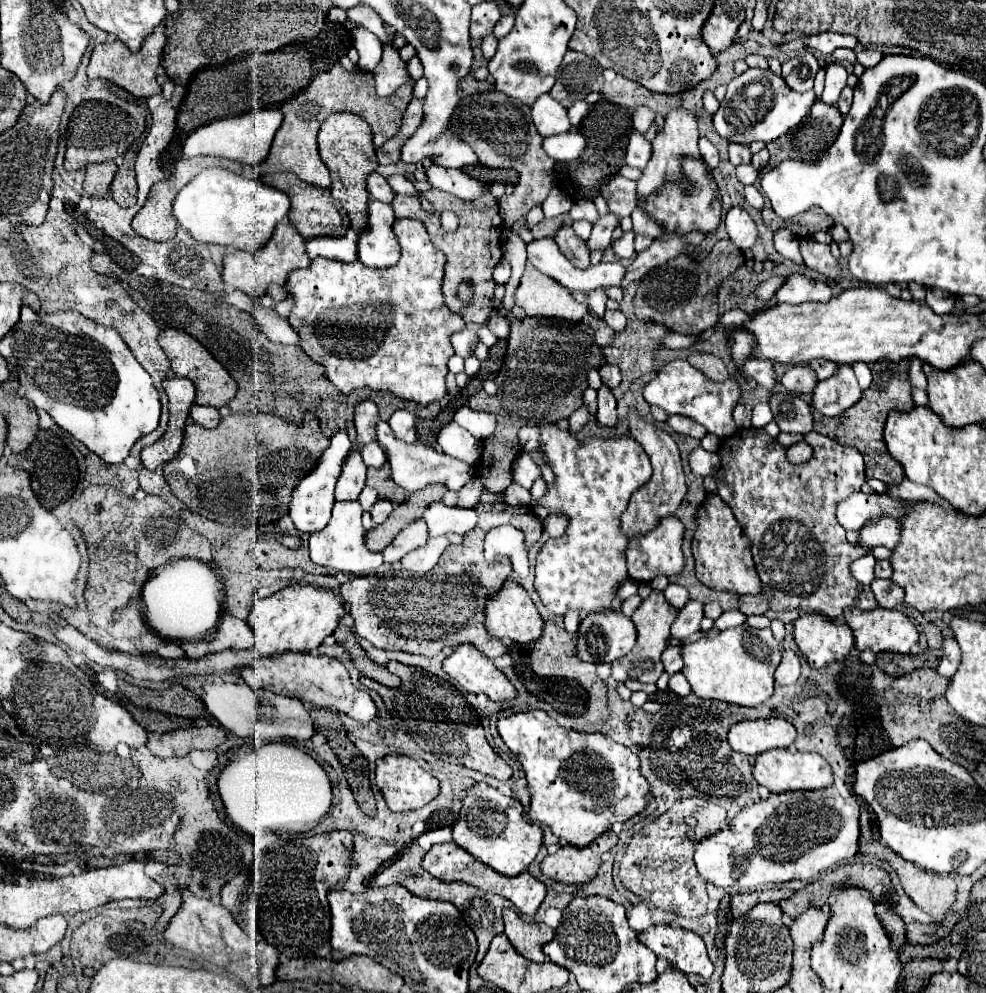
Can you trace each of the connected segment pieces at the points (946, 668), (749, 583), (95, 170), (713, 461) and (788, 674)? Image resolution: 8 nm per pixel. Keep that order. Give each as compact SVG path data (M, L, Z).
M942 637L942 645L944 645L942 647L944 655L940 659L938 673L944 675L946 679L950 679L956 673L958 665L960 665L960 647L958 647L958 643L956 643L954 637Z
M706 495L704 503L696 513L696 531L692 539L692 553L696 561L696 577L700 583L716 589L716 591L730 591L730 593L760 593L762 585L758 573L752 563L750 543L742 533L732 509L718 497Z
M114 161L104 163L92 163L86 167L86 179L84 179L84 191L88 195L104 197L110 191L110 183L118 171L118 165Z
M696 447L692 453L690 453L690 467L696 475L714 475L718 469L720 469L720 457L718 453L710 453L702 447Z
M786 649L782 653L782 661L780 661L774 677L776 677L778 685L792 685L792 683L798 681L798 677L800 677L800 657L798 657L796 651Z

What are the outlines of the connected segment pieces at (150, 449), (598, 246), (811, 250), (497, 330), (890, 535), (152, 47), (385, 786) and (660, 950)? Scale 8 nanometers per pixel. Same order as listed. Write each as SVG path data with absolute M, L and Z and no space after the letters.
M170 425L166 433L152 445L142 449L142 463L146 469L156 469L162 463L168 463L180 449L182 445L182 437L184 437L184 427L180 425Z
M608 213L608 215L600 217L600 219L596 221L594 229L592 229L590 239L586 241L588 249L590 249L590 251L604 251L604 249L608 249L610 243L612 243L612 231L614 231L616 225L618 225L618 219L616 219L614 215Z
M804 237L804 239L800 239L800 253L804 257L806 267L826 275L828 279L834 279L838 275L840 263L838 263L838 259L832 257L828 245L818 243L812 237Z
M494 313L488 321L486 321L488 329L498 337L498 339L508 339L508 333L510 333L510 323L506 317Z
M880 519L868 523L866 529L860 531L860 545L862 547L878 547L884 545L888 549L896 549L902 537L902 525L896 519Z
M156 31L152 33L144 43L142 49L138 53L132 53L122 41L114 41L114 43L102 43L96 45L90 57L90 65L88 65L88 77L90 79L108 79L112 83L116 83L118 87L126 89L128 93L132 93L138 99L148 99L156 93L160 93L160 85L156 83L156 69L160 67L160 59L162 59L162 51L166 45L166 37L164 33Z
M386 755L376 761L376 783L380 791L384 793L384 799L392 811L412 811L420 809L426 803L430 803L438 791L440 791L440 781L424 771L412 757L406 755Z
M652 925L648 931L638 933L638 939L646 947L650 947L656 957L666 959L672 967L680 969L686 975L696 973L710 977L714 971L704 941L694 931L676 929L670 925Z

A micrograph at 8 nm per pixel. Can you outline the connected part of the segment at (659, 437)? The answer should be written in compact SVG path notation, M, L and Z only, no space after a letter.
M638 409L628 411L628 427L630 427L630 435L644 447L644 451L648 453L650 463L652 463L652 479L648 483L644 483L644 487L634 491L632 499L628 501L626 511L622 513L624 533L628 537L634 537L634 535L650 531L662 517L672 515L676 511L676 507L680 505L680 501L686 495L686 481L684 481L680 451L678 451L676 441L672 439L670 433L666 433L662 429L656 429L652 423L648 423L638 413Z

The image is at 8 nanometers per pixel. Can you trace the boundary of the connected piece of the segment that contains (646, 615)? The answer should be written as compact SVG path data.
M654 589L640 603L640 607L632 613L632 621L634 621L636 631L638 631L638 641L636 641L634 649L628 655L624 655L622 659L618 659L618 661L612 663L612 679L616 683L626 683L630 679L636 679L640 683L656 683L658 681L660 673L664 671L664 665L662 665L660 655L668 647L666 643L668 643L668 637L670 637L670 627L676 621L676 617L678 617L678 609L672 607L666 601L664 593L660 593L658 589Z

